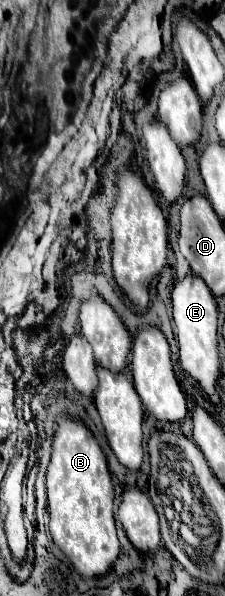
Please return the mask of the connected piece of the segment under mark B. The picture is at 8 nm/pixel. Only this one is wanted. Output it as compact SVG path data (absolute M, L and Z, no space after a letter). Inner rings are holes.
M60 417L52 441L52 459L46 473L46 493L52 541L70 559L82 577L100 577L120 555L114 525L114 487L106 457L90 429L70 417Z

